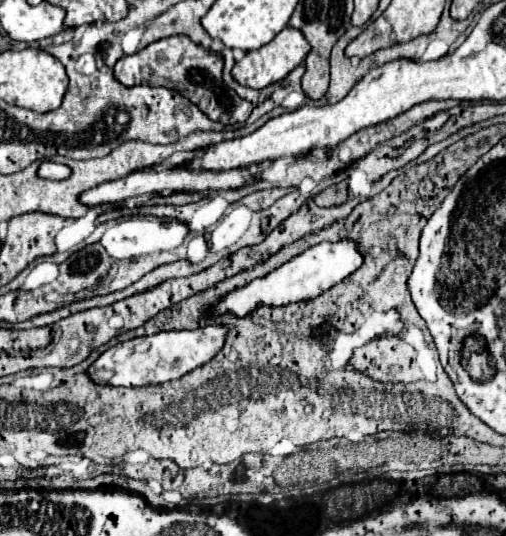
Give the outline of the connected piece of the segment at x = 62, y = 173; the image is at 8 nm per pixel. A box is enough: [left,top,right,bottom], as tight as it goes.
[39,161,69,179]

